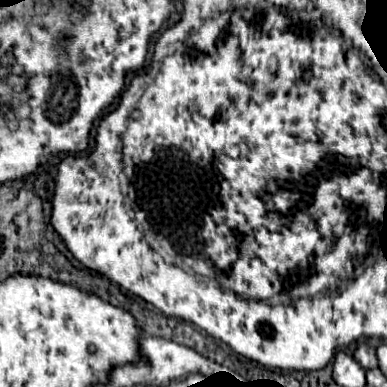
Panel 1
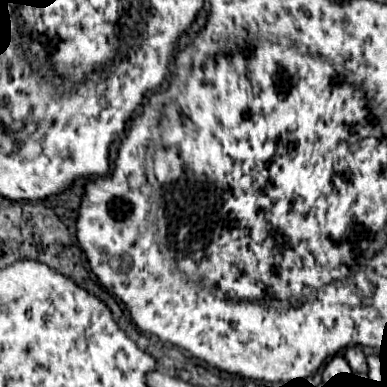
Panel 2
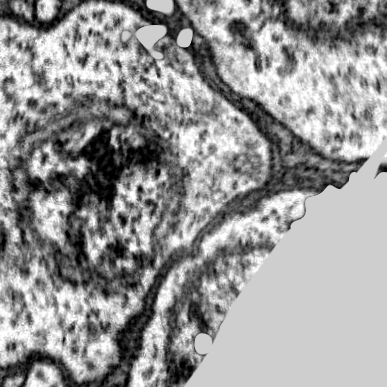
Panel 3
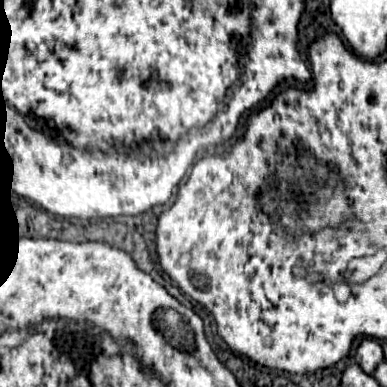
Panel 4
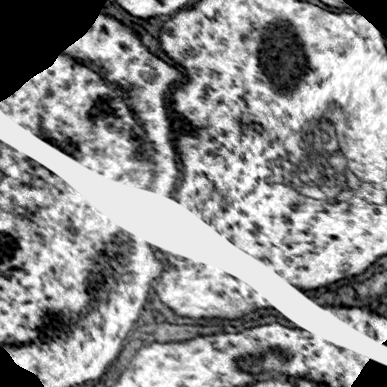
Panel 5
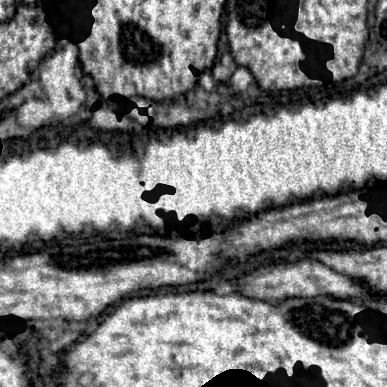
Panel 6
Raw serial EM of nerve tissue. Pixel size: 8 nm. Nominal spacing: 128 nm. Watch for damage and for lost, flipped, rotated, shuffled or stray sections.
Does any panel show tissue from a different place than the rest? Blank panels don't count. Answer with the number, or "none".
6

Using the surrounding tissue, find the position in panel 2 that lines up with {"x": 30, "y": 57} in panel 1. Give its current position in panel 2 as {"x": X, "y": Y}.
{"x": 52, "y": 55}

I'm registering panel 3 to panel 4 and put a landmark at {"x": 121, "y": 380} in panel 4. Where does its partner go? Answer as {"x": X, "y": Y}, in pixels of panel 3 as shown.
{"x": 282, "y": 7}

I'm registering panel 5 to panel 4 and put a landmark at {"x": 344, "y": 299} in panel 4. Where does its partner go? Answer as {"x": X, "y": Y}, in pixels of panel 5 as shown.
{"x": 356, "y": 192}

